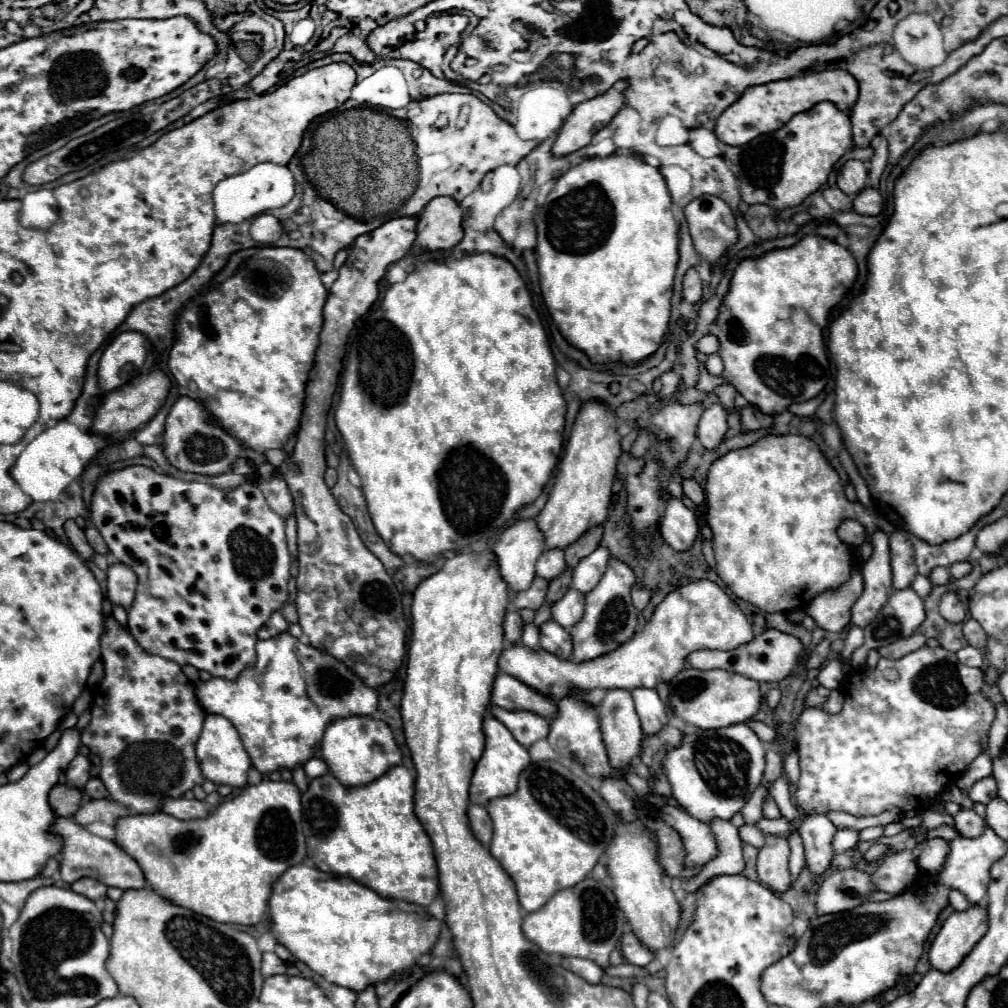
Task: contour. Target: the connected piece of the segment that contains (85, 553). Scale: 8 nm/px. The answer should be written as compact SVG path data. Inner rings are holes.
M72 519L64 523L64 531L66 531L66 535L68 535L68 539L70 539L72 547L76 549L76 553L78 553L84 561L92 561L94 551L92 551L92 547L90 547L90 545L88 545L88 541L86 541L84 531L82 531L82 529L78 529L78 525L76 525Z

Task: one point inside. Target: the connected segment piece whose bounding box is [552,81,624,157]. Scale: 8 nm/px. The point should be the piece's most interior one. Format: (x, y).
(588, 117)

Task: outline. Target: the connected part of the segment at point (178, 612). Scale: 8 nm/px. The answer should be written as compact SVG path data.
M126 467L122 471L114 471L108 473L100 479L100 485L94 491L94 499L92 499L92 523L94 527L100 531L102 539L106 541L110 553L124 565L128 565L136 577L138 577L138 587L136 587L136 599L128 611L128 631L130 635L138 641L138 645L150 653L150 655L158 655L170 661L176 661L178 665L192 665L198 671L208 671L212 677L222 677L228 681L234 681L246 667L254 667L256 663L256 641L258 641L258 631L260 627L270 619L270 615L274 611L280 611L288 599L288 579L290 579L290 563L292 557L286 549L286 533L284 533L284 519L280 515L276 515L262 491L258 489L256 483L244 483L238 489L228 489L228 491L220 491L214 489L208 483L198 483L198 481L182 481L170 475L160 475L148 467Z

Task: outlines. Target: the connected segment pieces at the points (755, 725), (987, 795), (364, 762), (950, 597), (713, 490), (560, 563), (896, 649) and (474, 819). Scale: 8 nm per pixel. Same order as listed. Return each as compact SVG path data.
M748 721L748 727L750 727L750 729L760 737L760 741L764 741L764 743L772 743L774 737L776 737L776 731L774 731L772 727L764 725L762 721Z
M992 777L980 779L980 781L974 783L974 787L968 791L968 797L970 797L974 803L988 805L988 803L996 797L996 781L994 781Z
M346 717L336 719L326 727L320 747L320 759L326 763L328 771L340 781L340 785L350 789L368 785L384 777L384 773L392 771L396 765L402 763L402 753L386 723L374 721L372 717Z
M946 593L940 601L940 615L948 621L948 623L964 623L966 619L966 609L960 603L956 593Z
M768 435L746 449L726 453L724 457L716 459L708 471L706 497L708 525L712 509L712 547L718 563L718 575L734 595L762 611L786 613L786 609L798 609L794 607L794 597L798 597L802 603L810 603L824 589L838 587L848 581L852 567L858 563L854 547L844 545L836 537L836 527L844 519L864 517L864 513L870 511L860 503L850 503L846 499L838 473L808 437Z
M560 549L544 551L536 563L536 575L546 581L560 577L564 571L566 571L566 561L564 561L564 551Z
M914 633L912 637L904 639L904 641L896 641L896 643L892 643L892 645L880 647L878 653L880 653L882 657L886 657L886 659L900 659L900 657L904 657L904 655L920 649L924 643L926 643L926 637L924 637L922 633Z
M472 803L468 807L468 819L470 819L470 827L472 827L472 833L476 835L476 839L484 847L488 847L490 839L492 839L492 819L490 819L486 807Z

